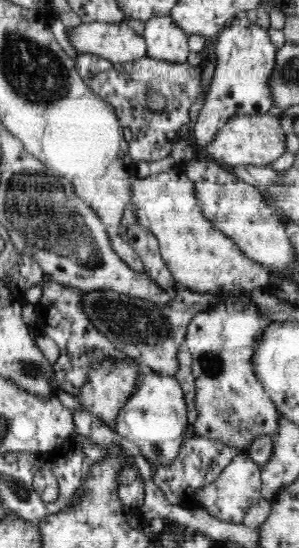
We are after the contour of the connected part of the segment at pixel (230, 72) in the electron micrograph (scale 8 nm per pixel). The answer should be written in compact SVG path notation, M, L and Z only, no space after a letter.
M246 17L234 18L222 32L219 32L215 54L216 72L210 84L211 88L190 132L195 145L201 148L206 147L222 126L238 114L266 115L274 106L274 98L270 93L270 80L276 66L277 49L267 30L255 25Z

